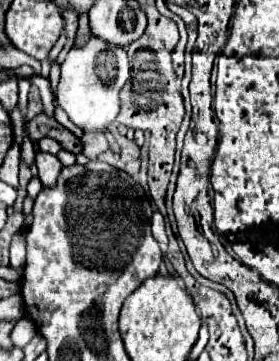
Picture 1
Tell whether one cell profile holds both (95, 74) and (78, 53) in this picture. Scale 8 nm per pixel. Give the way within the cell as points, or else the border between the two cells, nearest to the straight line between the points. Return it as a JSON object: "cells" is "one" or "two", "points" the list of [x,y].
{"cells":"one","points":[[88,64]]}

